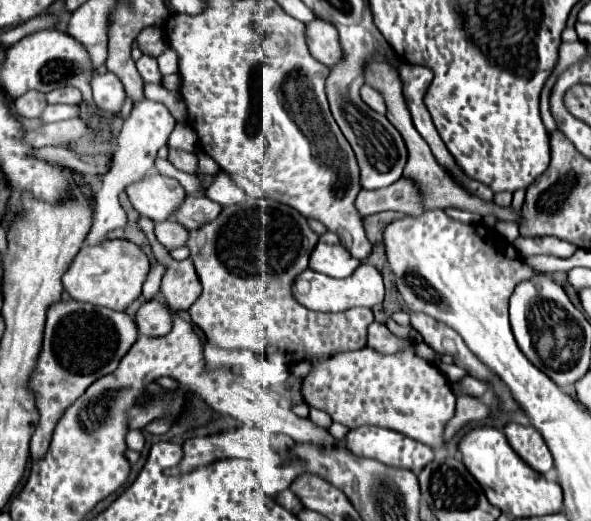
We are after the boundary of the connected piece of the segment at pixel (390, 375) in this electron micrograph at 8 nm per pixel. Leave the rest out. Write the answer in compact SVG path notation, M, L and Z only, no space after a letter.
M373 347L349 351L313 365L313 371L303 379L303 397L307 405L325 409L333 421L349 429L361 425L379 425L395 429L433 449L443 449L443 431L455 413L455 395L449 381L437 365L419 357L407 347L393 355L383 355Z

